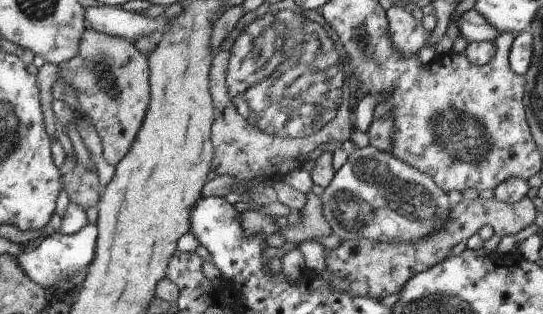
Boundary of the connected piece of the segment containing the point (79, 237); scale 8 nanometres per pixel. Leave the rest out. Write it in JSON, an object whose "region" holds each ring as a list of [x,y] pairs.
{"region":[[[87,222],[76,233],[63,234],[61,231],[57,231],[48,235],[34,251],[21,253],[17,260],[19,266],[28,274],[28,277],[32,278],[32,281],[47,289],[62,279],[71,278],[80,269],[88,267],[95,256],[96,242],[97,224]]]}

